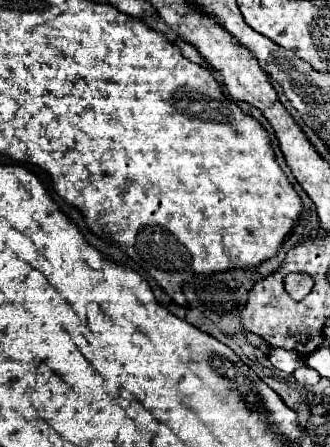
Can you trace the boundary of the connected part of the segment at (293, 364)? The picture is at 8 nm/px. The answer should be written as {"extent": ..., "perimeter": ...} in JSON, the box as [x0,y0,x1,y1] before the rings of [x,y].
{"extent":[268,348,303,373],"perimeter":[[[272,348],[268,357],[272,365],[283,369],[285,373],[293,373],[296,368],[303,365],[302,357],[298,356],[295,351],[288,351],[280,348]]]}

